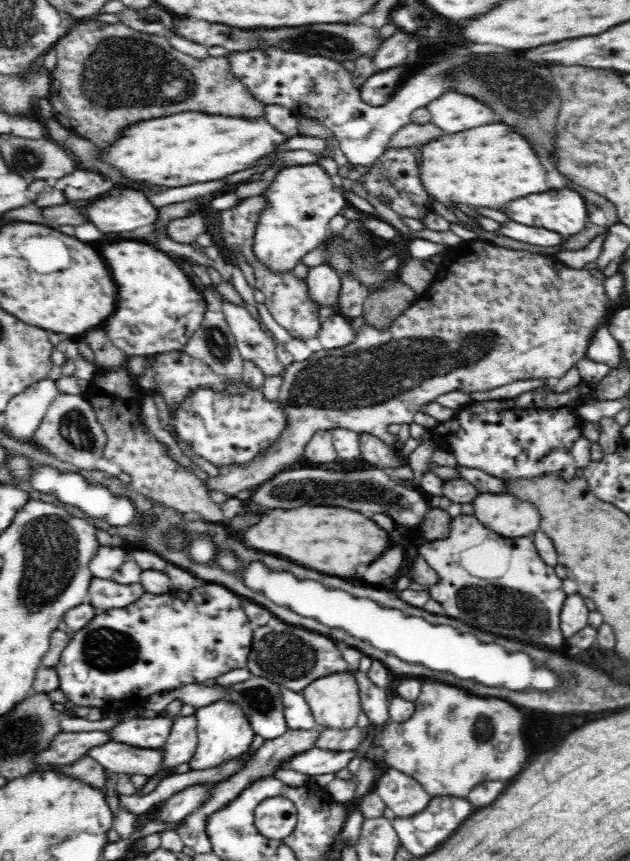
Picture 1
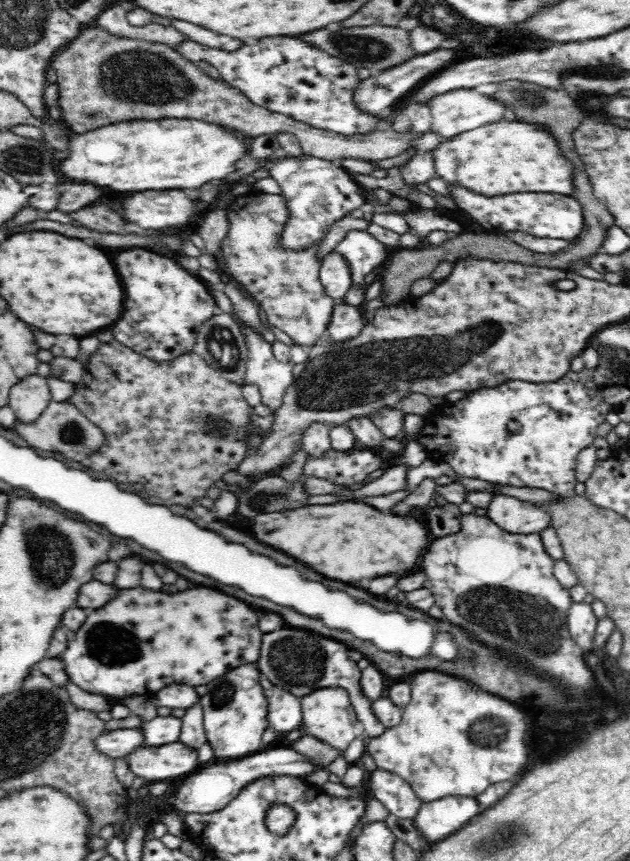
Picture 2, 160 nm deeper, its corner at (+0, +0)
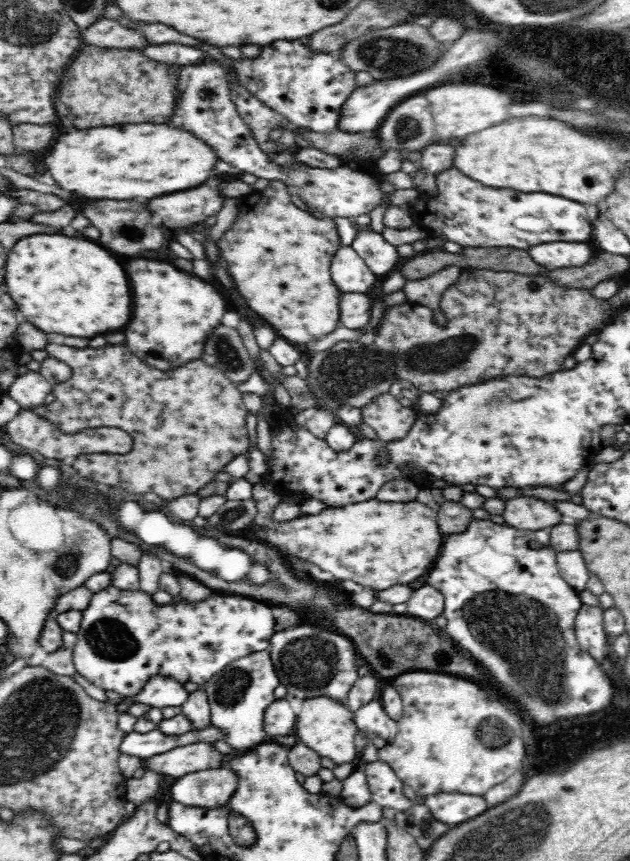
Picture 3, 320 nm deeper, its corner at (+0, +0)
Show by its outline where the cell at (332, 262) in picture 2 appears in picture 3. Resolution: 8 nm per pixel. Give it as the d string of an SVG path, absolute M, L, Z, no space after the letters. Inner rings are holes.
M342 245L334 253L330 270L342 293L366 293L377 278L352 245Z

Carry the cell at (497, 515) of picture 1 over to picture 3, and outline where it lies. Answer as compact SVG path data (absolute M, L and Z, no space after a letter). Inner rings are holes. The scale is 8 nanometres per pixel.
M518 495L505 501L504 520L509 526L530 532L545 531L562 522L554 501Z

